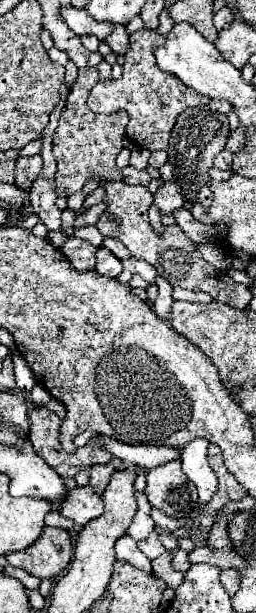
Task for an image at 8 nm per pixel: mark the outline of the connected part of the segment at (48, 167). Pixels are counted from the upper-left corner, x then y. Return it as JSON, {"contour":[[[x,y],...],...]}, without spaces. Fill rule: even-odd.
{"contour":[[[62,84],[60,88],[60,102],[56,104],[56,108],[50,114],[50,122],[44,130],[46,138],[42,142],[42,150],[40,156],[44,158],[44,166],[42,172],[38,174],[36,182],[30,186],[30,204],[32,210],[40,216],[40,222],[48,228],[48,230],[60,230],[60,210],[56,208],[54,200],[56,200],[56,192],[54,192],[54,172],[56,172],[56,162],[52,158],[52,134],[58,126],[58,118],[64,110],[64,100],[68,96],[68,88]]]}

